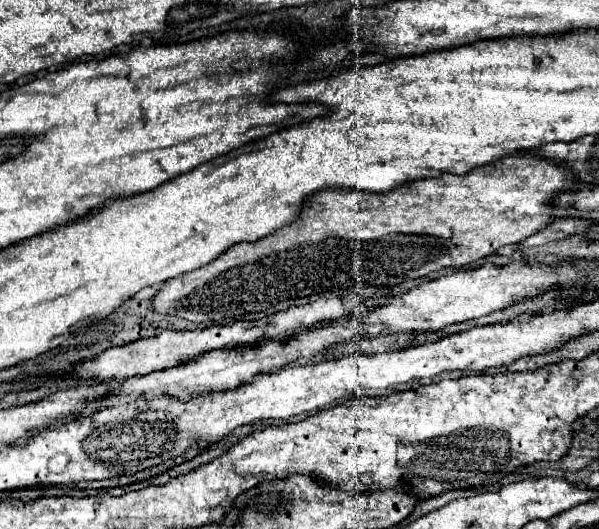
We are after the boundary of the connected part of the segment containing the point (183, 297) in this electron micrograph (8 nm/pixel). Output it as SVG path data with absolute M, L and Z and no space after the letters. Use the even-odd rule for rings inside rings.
M528 152L526 156L512 156L512 160L506 158L478 166L464 176L446 172L438 178L412 180L384 194L370 194L362 190L322 190L306 202L302 216L296 222L254 244L234 244L214 262L164 282L154 296L154 310L160 314L180 316L190 322L222 322L238 318L238 308L266 310L288 298L304 298L326 292L342 294L364 286L396 286L410 278L422 278L432 270L464 268L470 262L494 254L506 244L518 244L530 234L544 230L550 222L554 222L554 198L558 198L560 192L580 190L580 186L582 182L566 164Z

